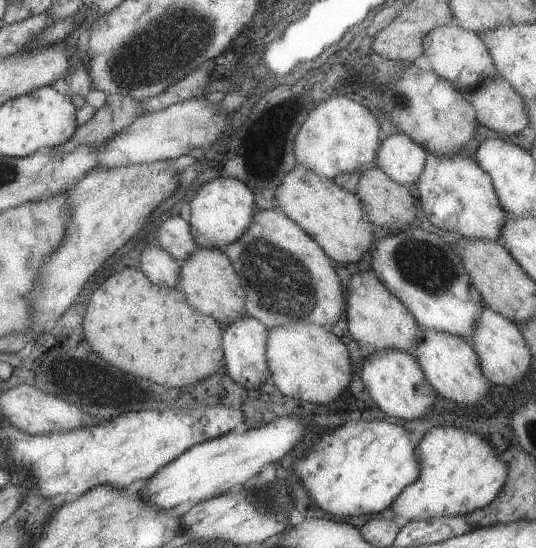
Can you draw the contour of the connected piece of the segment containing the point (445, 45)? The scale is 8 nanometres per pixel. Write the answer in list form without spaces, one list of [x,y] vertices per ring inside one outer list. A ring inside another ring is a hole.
[[[455,23],[427,32],[423,36],[423,54],[428,58],[432,71],[463,93],[476,89],[484,80],[498,76],[492,57],[480,37]]]

